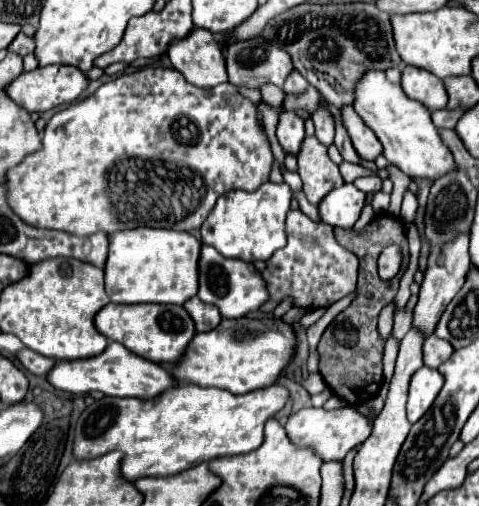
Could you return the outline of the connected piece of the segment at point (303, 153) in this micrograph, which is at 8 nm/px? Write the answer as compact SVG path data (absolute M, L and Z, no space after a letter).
M306 136L302 140L302 148L296 158L304 194L310 204L318 204L330 190L344 184L338 166L330 160L326 146L316 142L316 136Z

